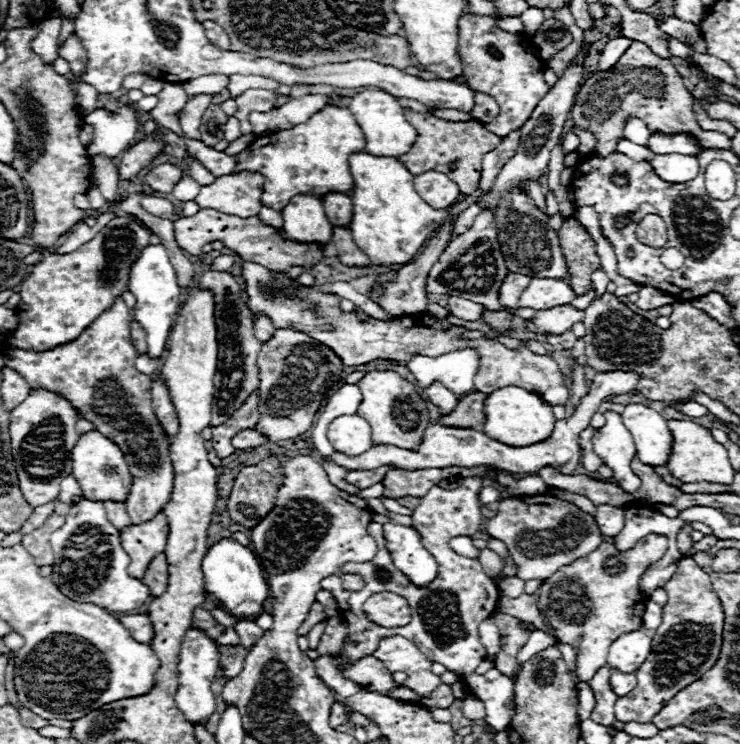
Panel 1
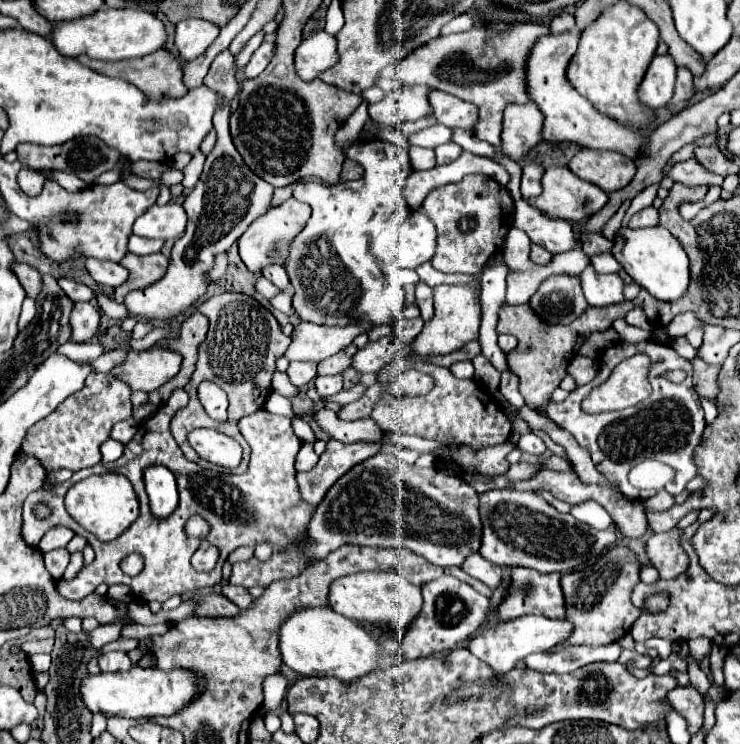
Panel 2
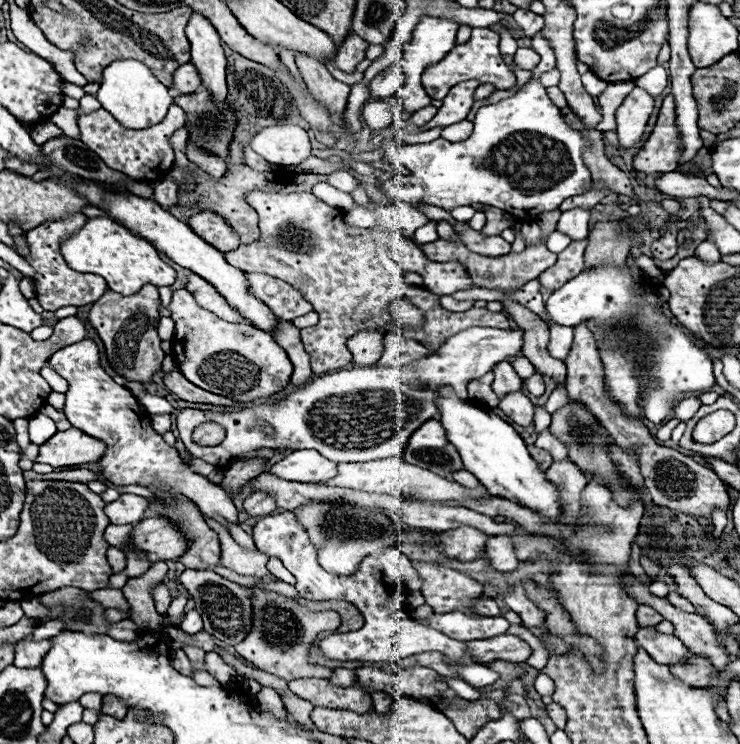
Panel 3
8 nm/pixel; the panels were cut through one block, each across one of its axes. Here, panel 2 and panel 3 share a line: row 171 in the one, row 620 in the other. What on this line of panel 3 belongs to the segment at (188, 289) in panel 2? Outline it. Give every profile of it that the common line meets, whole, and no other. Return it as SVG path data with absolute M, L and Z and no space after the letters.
M186 570L180 576L180 582L188 590L190 598L196 602L196 610L204 620L204 630L214 638L226 642L228 646L240 644L246 638L246 632L252 626L252 604L248 596L248 588L238 586L212 570Z

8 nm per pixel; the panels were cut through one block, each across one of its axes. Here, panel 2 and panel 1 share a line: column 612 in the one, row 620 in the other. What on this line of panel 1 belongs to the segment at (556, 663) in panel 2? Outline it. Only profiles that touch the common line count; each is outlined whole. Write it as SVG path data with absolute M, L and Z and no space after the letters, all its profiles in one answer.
M648 600L646 610L644 610L644 628L646 630L656 630L660 626L660 622L662 622L662 608Z

